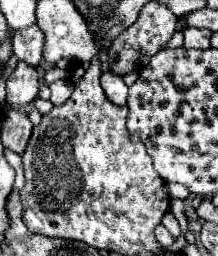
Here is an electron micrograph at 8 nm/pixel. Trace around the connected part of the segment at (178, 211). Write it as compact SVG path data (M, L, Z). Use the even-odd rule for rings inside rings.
M170 199L169 211L178 219L182 234L185 235L189 230L189 226L183 201L181 199Z

